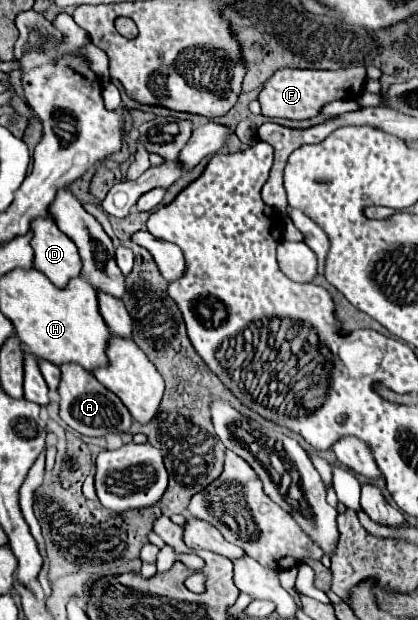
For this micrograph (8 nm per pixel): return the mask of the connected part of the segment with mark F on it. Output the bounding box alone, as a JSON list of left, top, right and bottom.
[258,68,366,120]

